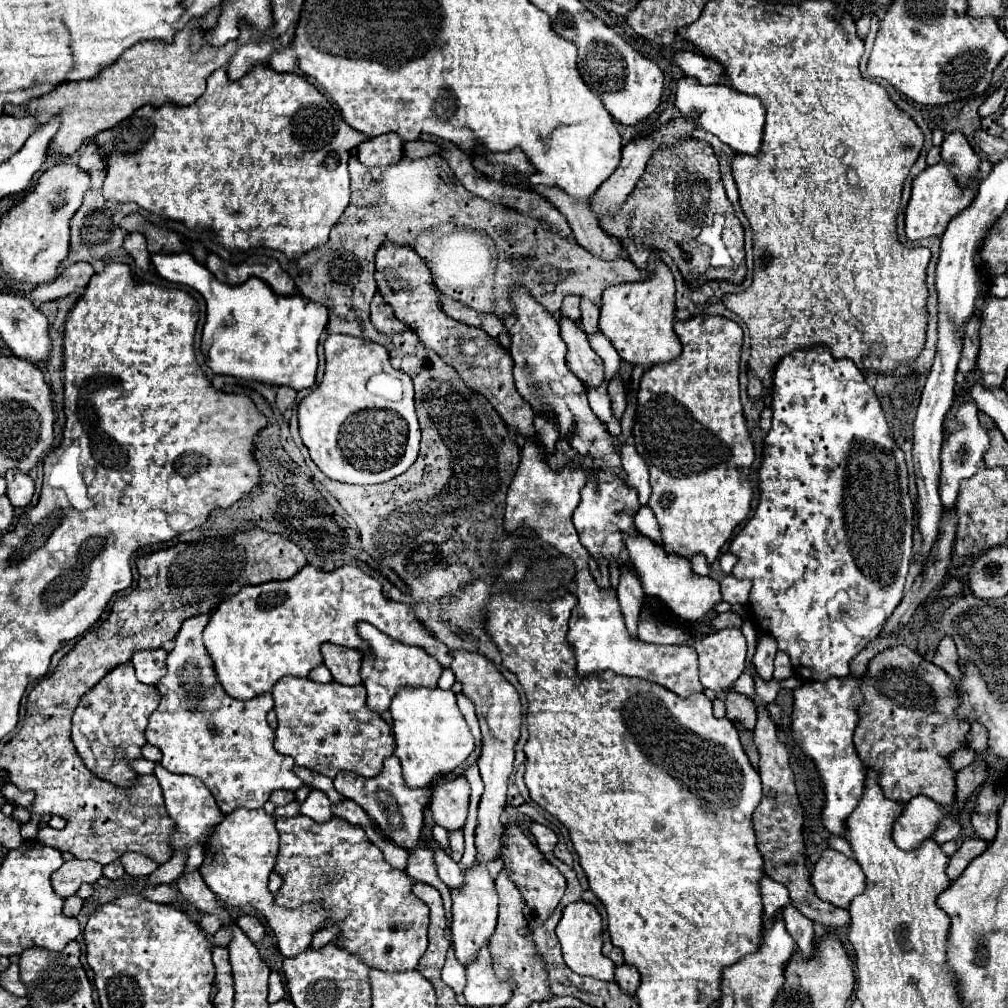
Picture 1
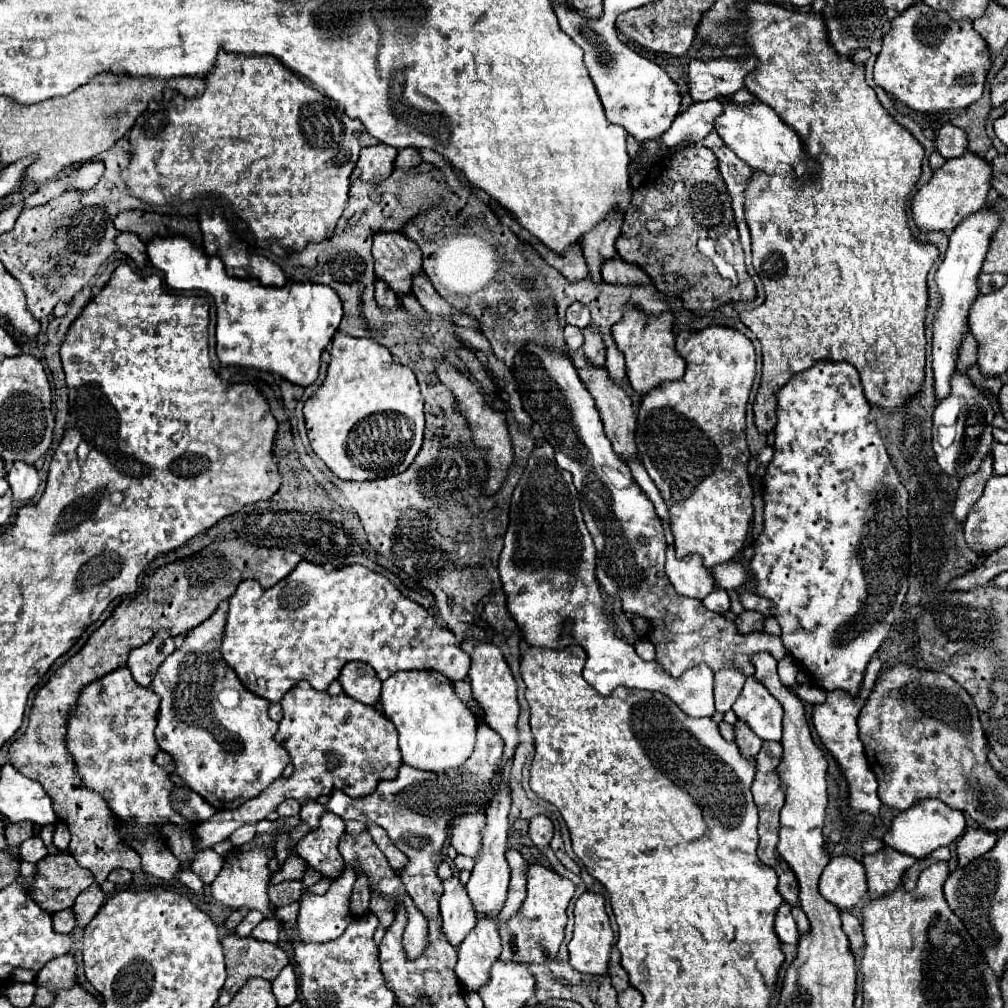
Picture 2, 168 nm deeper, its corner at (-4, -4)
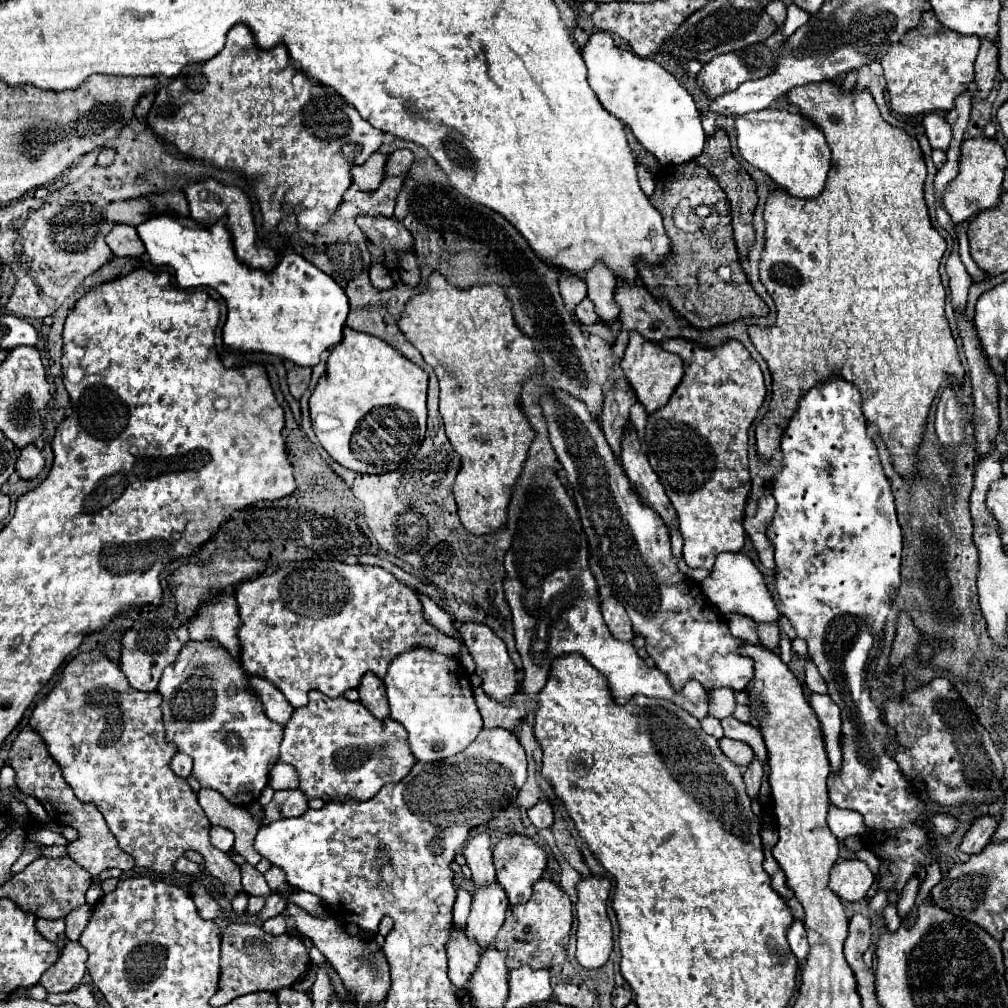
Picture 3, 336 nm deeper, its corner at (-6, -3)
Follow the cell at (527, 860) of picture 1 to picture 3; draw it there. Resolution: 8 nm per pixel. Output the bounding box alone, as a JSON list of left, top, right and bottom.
[496,880,572,970]

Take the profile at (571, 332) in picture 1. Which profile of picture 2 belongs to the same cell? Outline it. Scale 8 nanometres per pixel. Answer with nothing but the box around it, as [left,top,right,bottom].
[582,363,636,461]

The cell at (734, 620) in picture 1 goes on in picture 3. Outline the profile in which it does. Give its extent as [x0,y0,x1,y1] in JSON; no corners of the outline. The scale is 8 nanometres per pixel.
[758,624,780,650]

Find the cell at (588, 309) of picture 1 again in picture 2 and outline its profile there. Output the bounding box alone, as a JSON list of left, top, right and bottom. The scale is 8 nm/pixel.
[582,325,606,367]

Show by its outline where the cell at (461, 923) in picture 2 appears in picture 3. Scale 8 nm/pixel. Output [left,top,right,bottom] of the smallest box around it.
[448,928,480,990]

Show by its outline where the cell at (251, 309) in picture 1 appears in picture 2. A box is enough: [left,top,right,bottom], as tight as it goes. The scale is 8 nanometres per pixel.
[148,237,342,387]

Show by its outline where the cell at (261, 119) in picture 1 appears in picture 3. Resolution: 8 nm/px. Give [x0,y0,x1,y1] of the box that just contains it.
[148,24,384,232]

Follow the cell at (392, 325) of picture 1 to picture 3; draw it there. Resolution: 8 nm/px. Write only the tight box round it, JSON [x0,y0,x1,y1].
[370,264,394,290]

